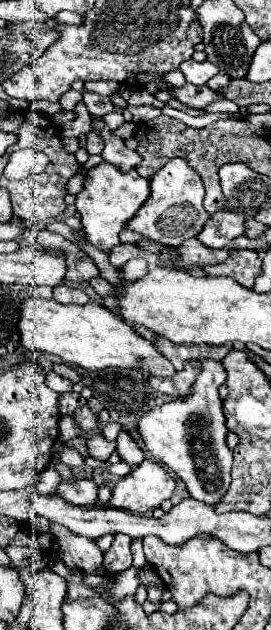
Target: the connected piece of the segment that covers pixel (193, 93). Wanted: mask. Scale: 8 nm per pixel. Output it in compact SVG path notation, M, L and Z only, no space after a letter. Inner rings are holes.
M186 84L184 88L172 88L172 86L168 86L168 90L172 90L172 94L182 104L186 104L190 108L206 108L208 104L224 98L224 96L218 96L218 92L210 90L208 86L194 86L194 84Z

